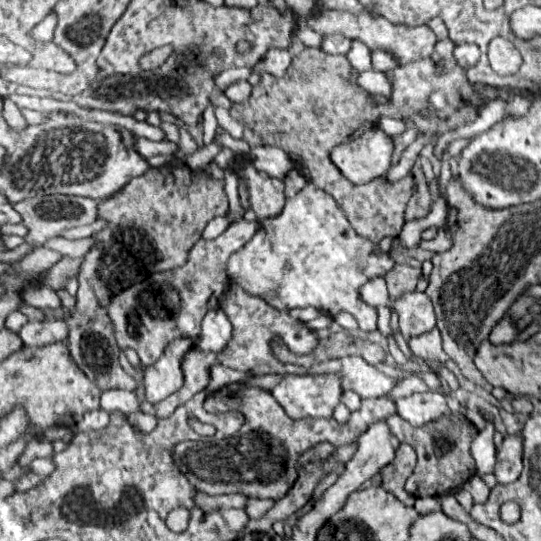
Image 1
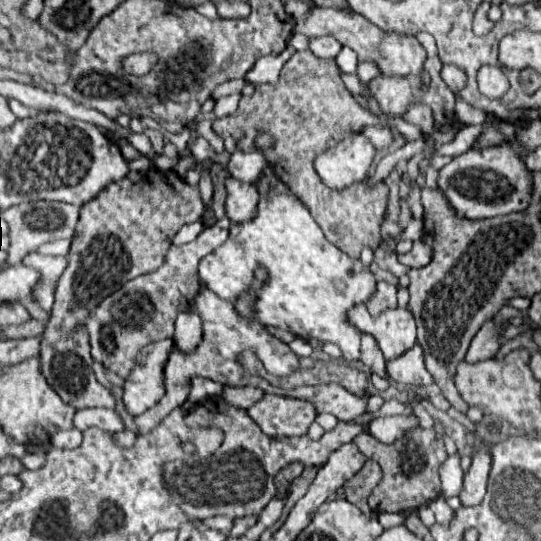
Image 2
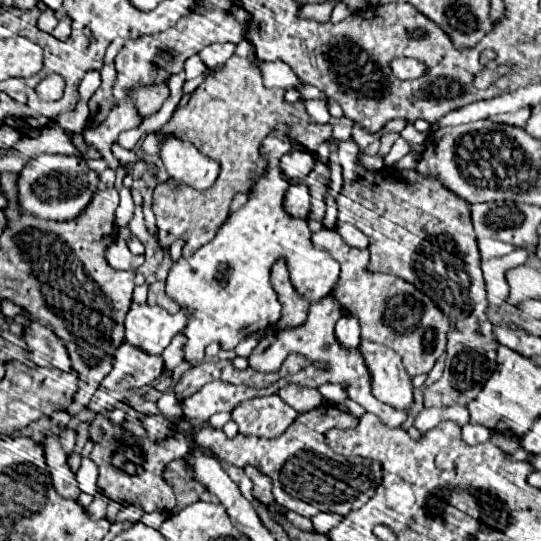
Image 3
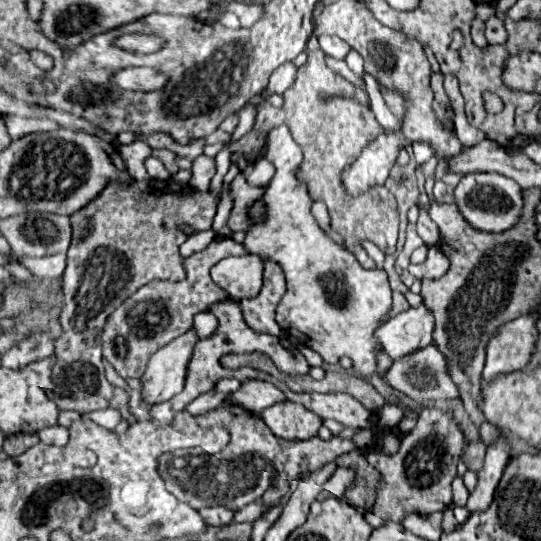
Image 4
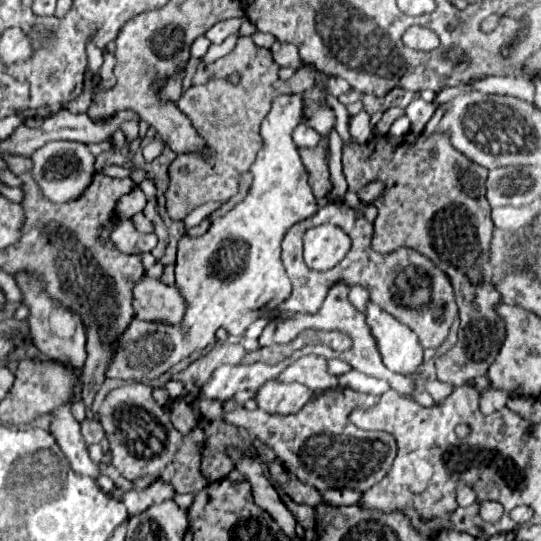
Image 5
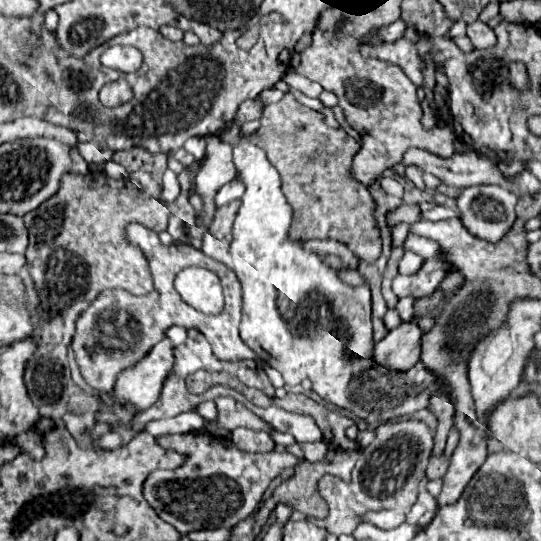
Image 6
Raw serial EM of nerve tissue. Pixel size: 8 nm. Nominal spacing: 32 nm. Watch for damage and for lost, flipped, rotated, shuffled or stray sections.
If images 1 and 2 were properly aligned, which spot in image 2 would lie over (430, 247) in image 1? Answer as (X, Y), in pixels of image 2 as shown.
(406, 262)

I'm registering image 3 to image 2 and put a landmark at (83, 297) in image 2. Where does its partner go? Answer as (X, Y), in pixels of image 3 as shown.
(457, 296)

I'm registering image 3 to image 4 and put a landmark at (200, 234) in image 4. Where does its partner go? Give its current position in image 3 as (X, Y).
(349, 224)

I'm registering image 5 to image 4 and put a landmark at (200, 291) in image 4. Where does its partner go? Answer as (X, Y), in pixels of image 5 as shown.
(361, 264)

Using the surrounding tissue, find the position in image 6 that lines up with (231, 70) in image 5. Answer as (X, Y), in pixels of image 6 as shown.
(303, 120)

